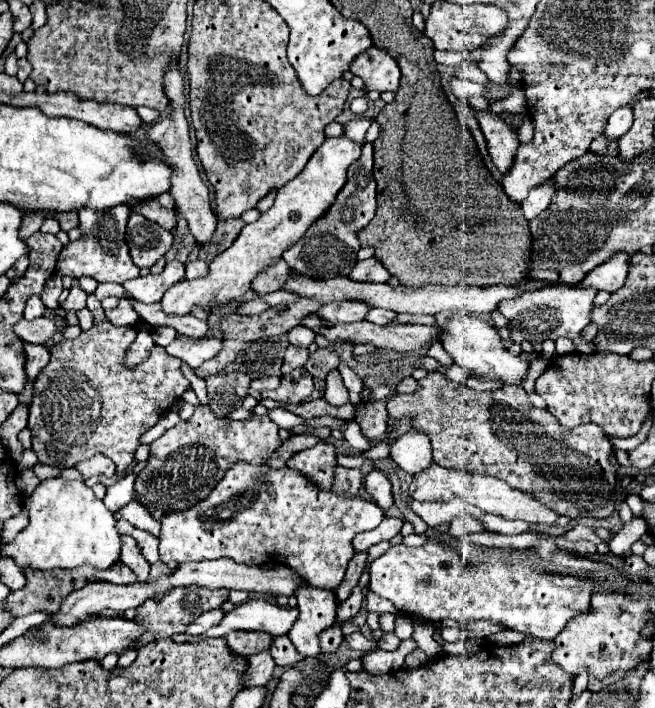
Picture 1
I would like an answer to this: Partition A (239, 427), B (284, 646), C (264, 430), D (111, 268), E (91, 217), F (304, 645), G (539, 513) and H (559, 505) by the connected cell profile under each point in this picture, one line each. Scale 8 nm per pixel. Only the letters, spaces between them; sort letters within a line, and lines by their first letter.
A C
B
D E
F
G
H

